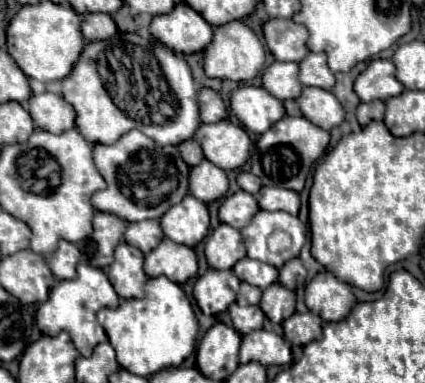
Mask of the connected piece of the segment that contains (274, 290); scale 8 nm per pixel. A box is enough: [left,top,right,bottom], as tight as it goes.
[259,282,295,324]

